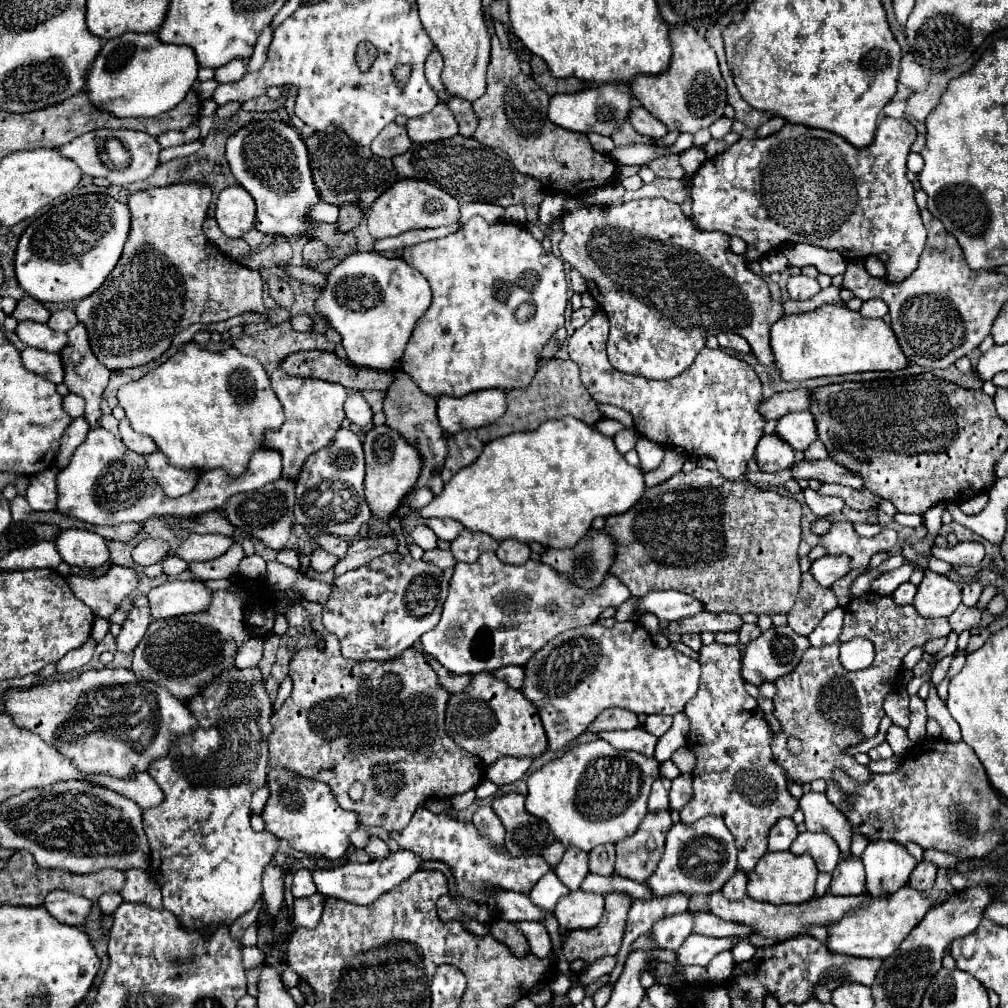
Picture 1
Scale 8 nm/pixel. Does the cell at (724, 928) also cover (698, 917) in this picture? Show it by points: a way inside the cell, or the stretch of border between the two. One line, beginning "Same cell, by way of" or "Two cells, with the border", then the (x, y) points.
Same cell, by way of (711, 926)

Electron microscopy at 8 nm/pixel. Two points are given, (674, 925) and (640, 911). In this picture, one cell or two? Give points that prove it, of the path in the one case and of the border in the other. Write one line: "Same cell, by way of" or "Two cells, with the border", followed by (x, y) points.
Two cells, with the border (652, 935), (655, 924), (667, 919), (669, 916), (688, 911)

